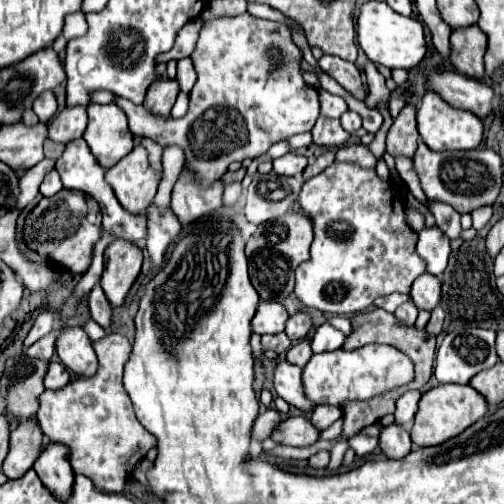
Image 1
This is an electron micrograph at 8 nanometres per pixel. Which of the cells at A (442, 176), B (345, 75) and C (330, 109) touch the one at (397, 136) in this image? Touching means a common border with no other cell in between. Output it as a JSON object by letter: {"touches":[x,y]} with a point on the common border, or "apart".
{"A":{"touches":[416,148]},"B":"apart","C":"apart"}

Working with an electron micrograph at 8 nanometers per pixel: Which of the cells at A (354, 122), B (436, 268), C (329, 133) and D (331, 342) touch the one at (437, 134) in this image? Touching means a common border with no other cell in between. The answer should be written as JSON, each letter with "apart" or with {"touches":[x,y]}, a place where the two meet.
{"A":"apart","B":"apart","C":"apart","D":"apart"}

